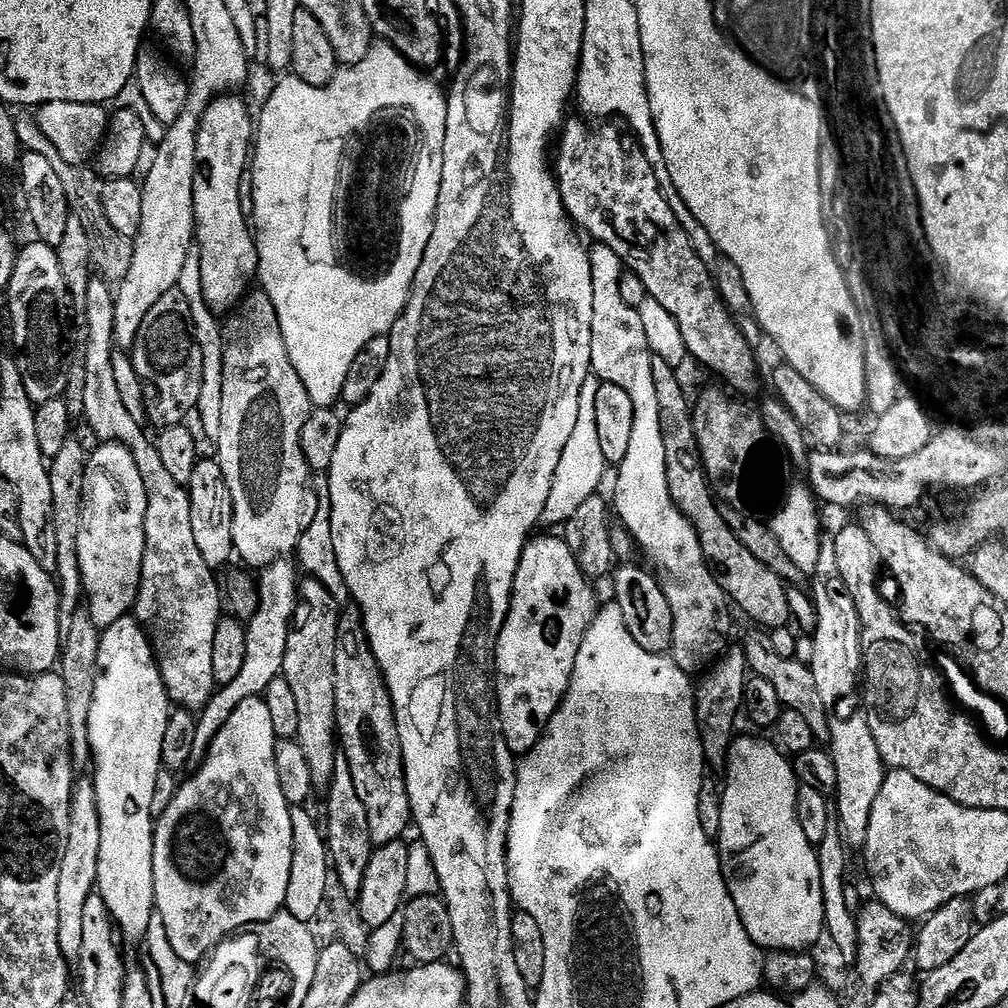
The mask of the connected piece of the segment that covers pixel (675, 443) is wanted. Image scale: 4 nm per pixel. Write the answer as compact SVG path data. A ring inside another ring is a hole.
M652 357L654 386L658 390L658 414L662 426L662 442L666 442L666 482L670 486L670 498L678 510L694 526L704 551L704 559L714 569L717 580L724 587L724 593L733 605L736 604L753 620L753 625L764 630L785 627L792 620L788 601L789 589L786 582L774 570L767 568L754 554L740 544L733 525L724 521L721 505L718 503L713 485L709 484L700 461L696 435L692 426L693 405L680 385L677 369L662 358Z

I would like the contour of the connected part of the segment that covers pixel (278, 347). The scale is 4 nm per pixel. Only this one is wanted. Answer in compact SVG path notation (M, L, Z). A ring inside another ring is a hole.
M263 290L249 291L248 295L236 305L227 320L228 324L226 322L223 325L223 338L226 343L224 346L224 369L222 370L222 418L221 434L218 441L218 447L220 447L218 463L222 466L222 474L226 478L226 486L230 490L230 498L234 502L234 538L232 539L232 546L235 555L239 559L241 556L249 564L249 566L247 565L249 569L263 570L276 560L291 557L297 551L299 540L302 538L304 531L314 521L314 516L318 514L319 502L312 489L314 473L309 468L300 445L302 426L306 426L306 418L311 414L313 406L306 394L306 386L302 386L302 378L298 378L298 370L294 370L294 366L290 362L286 342L282 338L278 314L274 310L274 302L270 302L267 294Z

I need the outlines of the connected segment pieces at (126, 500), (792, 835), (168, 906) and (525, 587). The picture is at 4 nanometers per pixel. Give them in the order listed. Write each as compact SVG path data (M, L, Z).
M104 442L100 449L88 457L84 475L84 509L82 510L82 530L78 530L78 562L80 573L84 575L83 595L90 618L96 627L109 628L118 618L129 615L136 603L136 594L140 591L140 575L146 550L144 519L146 518L146 486L142 474L138 474L138 462L125 444Z
M737 735L734 743L728 747L727 772L728 777L722 780L722 795L720 798L722 826L718 837L718 851L720 853L720 865L724 871L724 881L730 890L730 898L734 898L734 906L742 918L742 926L746 926L746 934L750 934L750 938L761 950L767 950L768 952L802 952L811 949L811 944L818 943L820 936L822 938L825 935L822 874L819 873L817 849L808 841L806 834L802 834L802 822L798 822L798 814L796 813L798 781L793 761L779 747L759 748L754 741Z
M258 696L246 698L246 702L242 702L242 706L238 706L238 710L234 710L234 714L230 714L226 726L222 726L222 730L218 730L218 738L214 738L208 751L208 757L193 771L196 773L193 774L192 780L186 781L185 784L183 781L177 787L170 806L166 806L166 814L162 814L155 821L152 837L154 838L156 912L162 914L162 926L166 926L166 938L170 938L170 946L174 946L174 954L178 954L178 958L182 958L193 966L199 965L223 940L229 939L241 930L251 929L248 928L251 924L253 927L266 922L275 912L281 911L286 902L286 890L290 887L294 826L292 825L292 808L286 802L286 794L282 790L282 782L278 778L277 743L278 738L274 734L274 725L270 719L270 709L266 707L266 702Z
M533 535L524 546L508 616L496 643L496 706L500 729L516 758L542 739L550 718L559 710L572 681L582 638L598 611L593 581L579 568L570 546L559 535L544 535L548 536Z

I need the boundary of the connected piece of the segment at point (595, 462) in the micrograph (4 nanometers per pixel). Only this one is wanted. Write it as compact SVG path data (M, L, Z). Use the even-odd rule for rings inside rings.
M589 374L586 382L580 391L580 405L578 406L578 426L576 432L570 434L570 442L566 442L566 450L562 450L562 458L558 461L558 470L554 474L554 482L550 486L550 498L546 498L546 506L540 515L540 524L545 529L552 530L557 526L563 526L578 511L578 506L586 502L591 496L597 495L601 491L600 483L604 480L606 465L602 458L602 445L598 442L598 422L594 418L594 398L598 394L602 381L599 376Z

